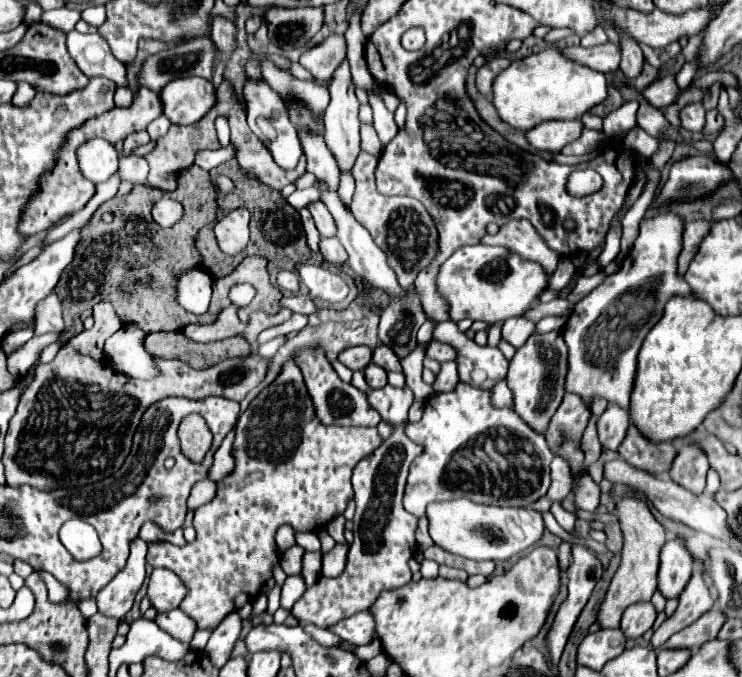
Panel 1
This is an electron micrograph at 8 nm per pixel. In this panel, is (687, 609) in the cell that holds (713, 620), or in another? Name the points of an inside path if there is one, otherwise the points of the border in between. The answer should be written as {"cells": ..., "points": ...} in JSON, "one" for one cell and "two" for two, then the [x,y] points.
{"cells":"two","points":[[667,643],[672,635],[688,627],[688,625],[697,621],[701,616],[704,616],[704,613],[707,613],[714,607]]}

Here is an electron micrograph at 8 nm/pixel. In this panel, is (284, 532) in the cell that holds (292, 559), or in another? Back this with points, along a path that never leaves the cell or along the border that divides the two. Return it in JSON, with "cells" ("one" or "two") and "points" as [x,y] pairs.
{"cells":"two","points":[[281,556],[288,549],[290,549],[290,547],[293,547],[296,544]]}

